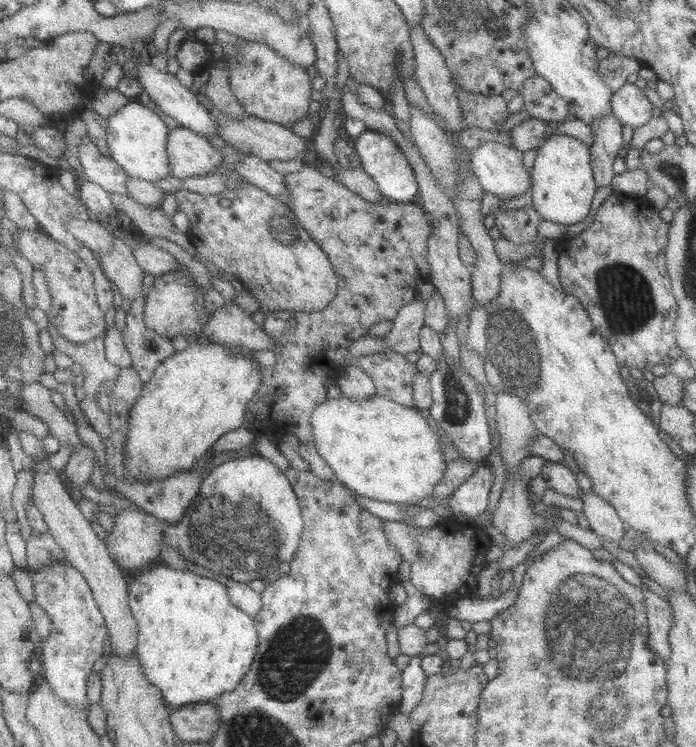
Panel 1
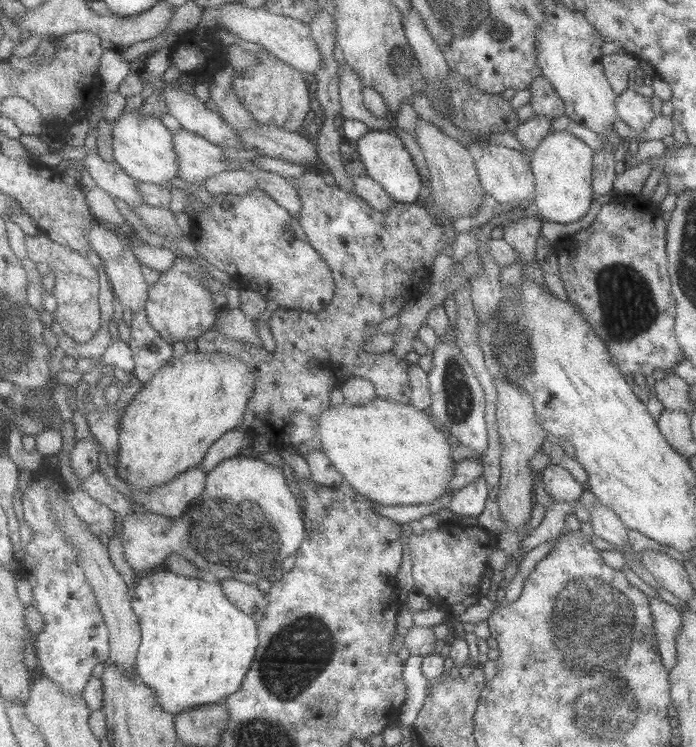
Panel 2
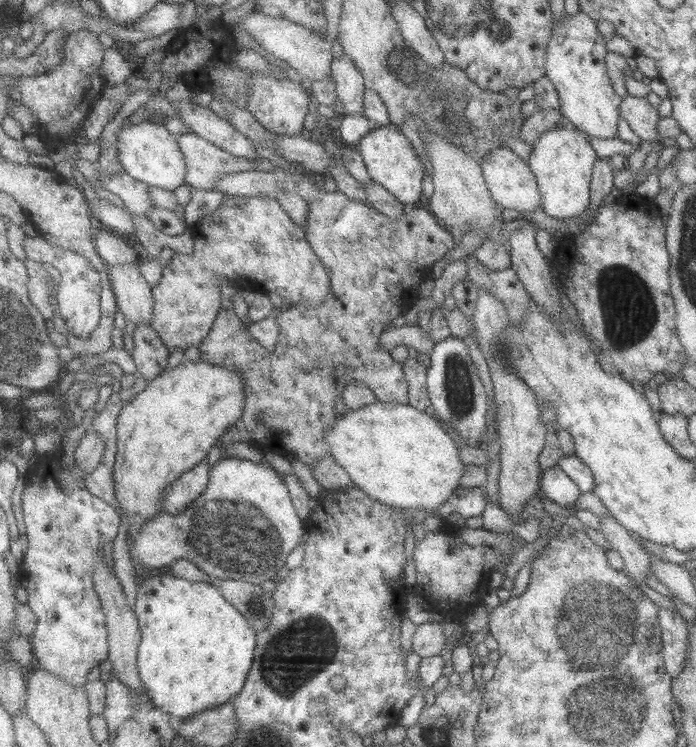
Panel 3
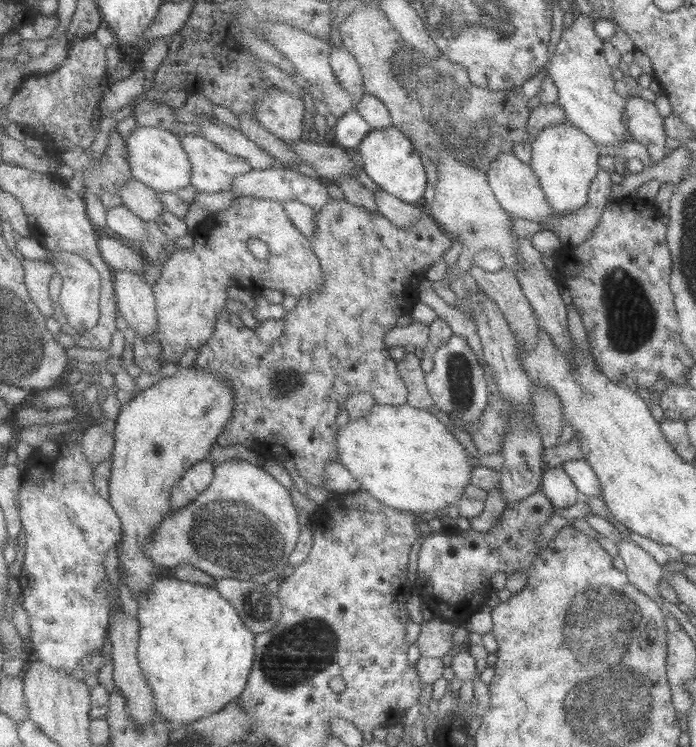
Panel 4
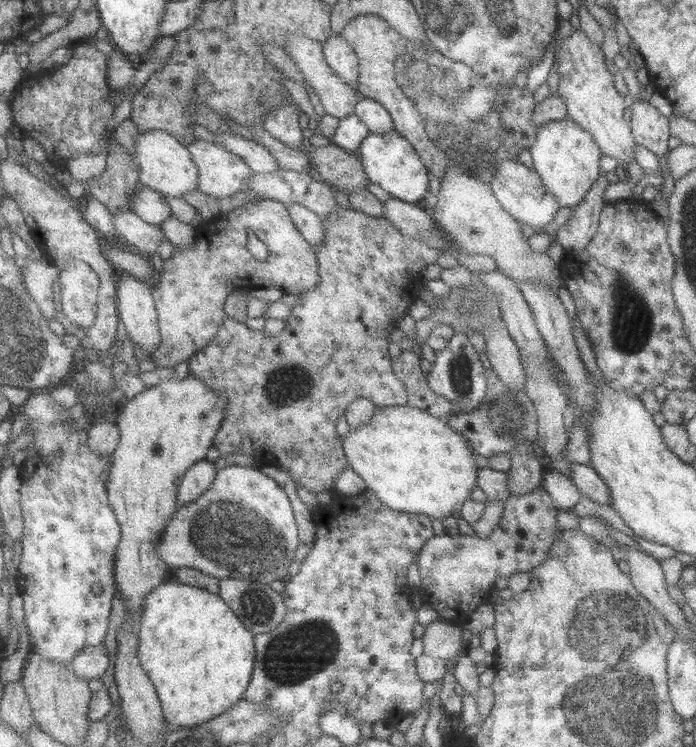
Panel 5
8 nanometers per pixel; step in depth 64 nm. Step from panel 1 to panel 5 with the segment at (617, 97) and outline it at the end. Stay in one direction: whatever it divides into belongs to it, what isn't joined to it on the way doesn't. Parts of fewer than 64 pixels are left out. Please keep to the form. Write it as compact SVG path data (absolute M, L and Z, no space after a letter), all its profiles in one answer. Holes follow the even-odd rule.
M636 99L628 109L632 110L630 124L637 144L652 151L658 158L667 155L668 140L672 136L669 118L642 99Z

